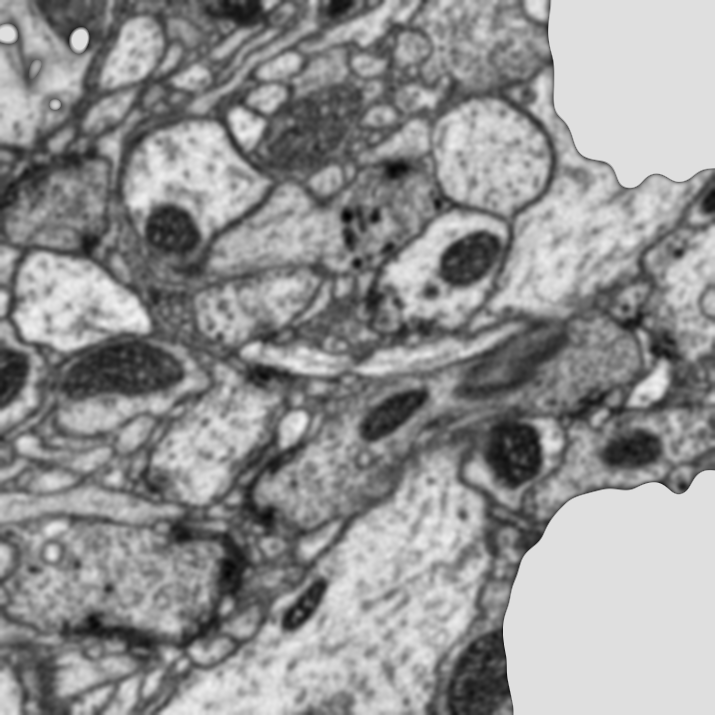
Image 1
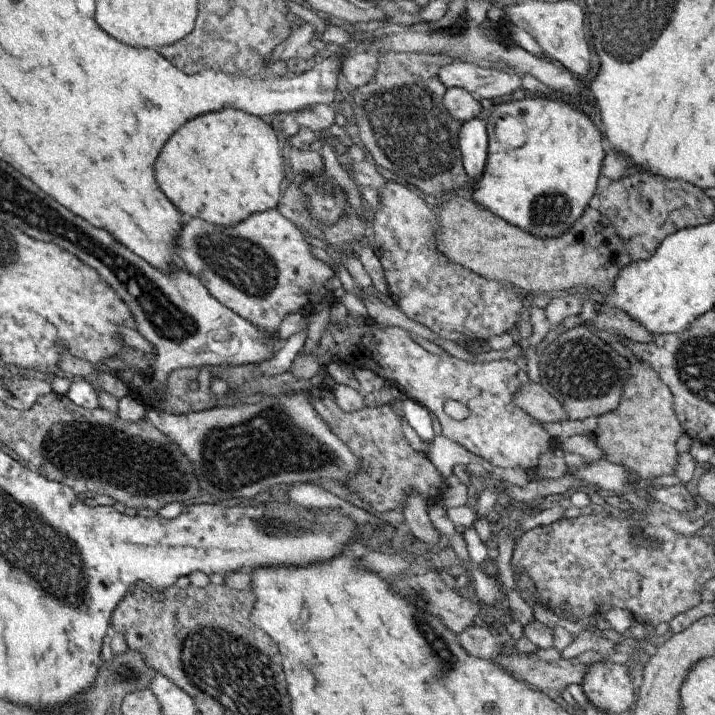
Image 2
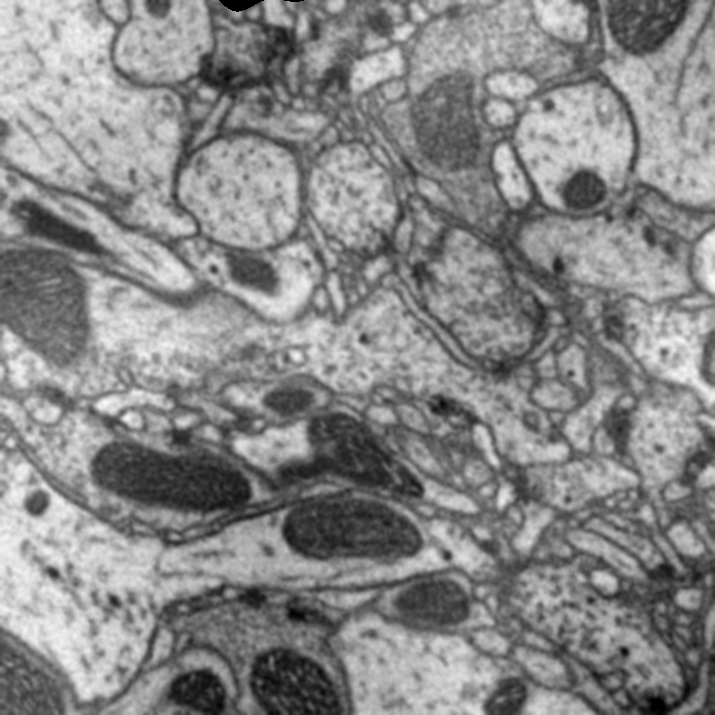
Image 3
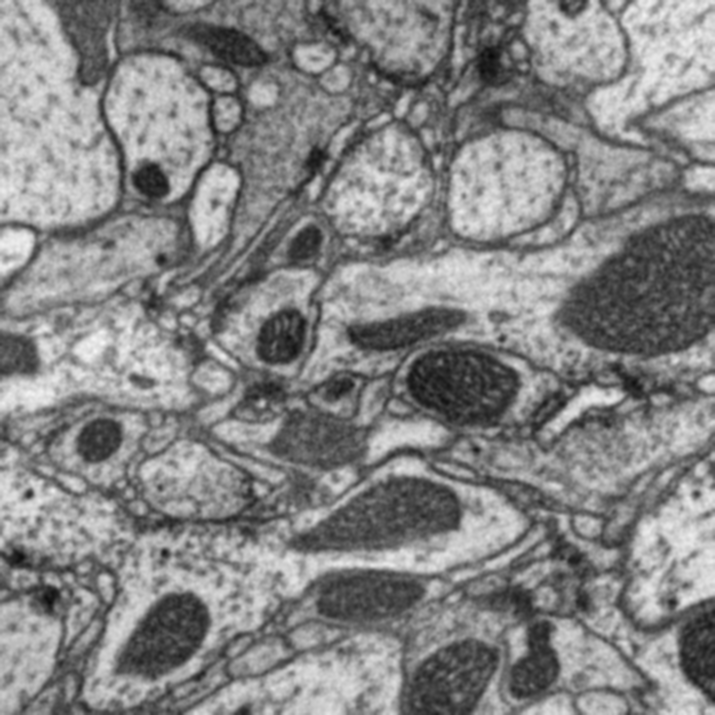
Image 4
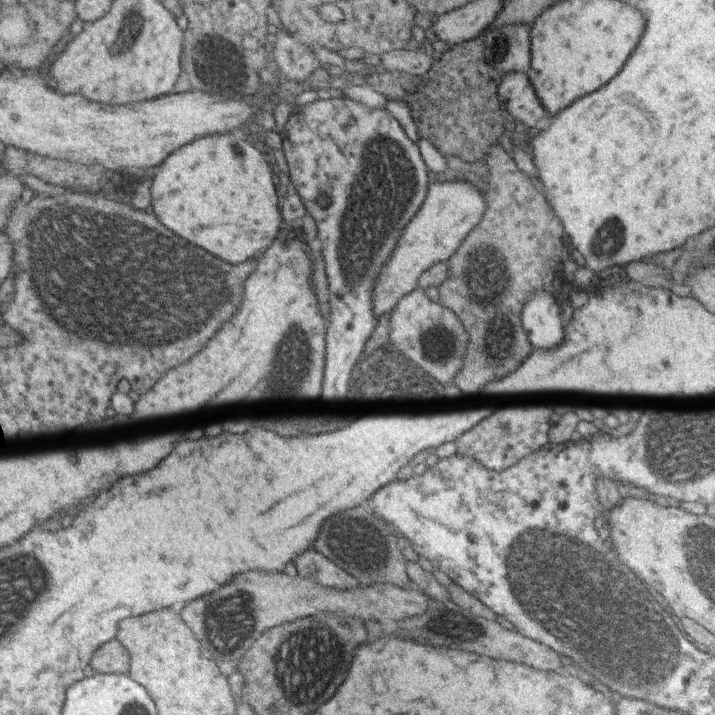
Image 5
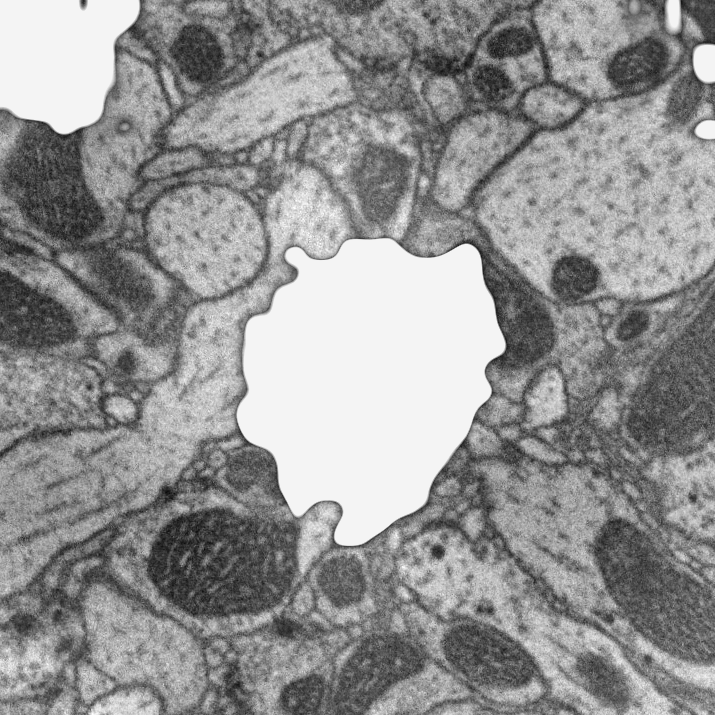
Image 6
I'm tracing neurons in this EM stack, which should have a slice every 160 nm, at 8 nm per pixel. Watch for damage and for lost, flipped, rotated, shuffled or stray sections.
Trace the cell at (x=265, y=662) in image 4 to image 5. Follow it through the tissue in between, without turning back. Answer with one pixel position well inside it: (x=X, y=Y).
(x=225, y=625)

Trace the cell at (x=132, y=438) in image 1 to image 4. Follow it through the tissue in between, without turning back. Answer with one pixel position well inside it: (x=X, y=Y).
(x=217, y=381)

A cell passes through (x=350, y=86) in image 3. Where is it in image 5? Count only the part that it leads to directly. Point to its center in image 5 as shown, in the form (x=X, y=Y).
(x=465, y=23)

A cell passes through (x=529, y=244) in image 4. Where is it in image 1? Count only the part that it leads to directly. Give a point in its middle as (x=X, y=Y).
(x=437, y=282)

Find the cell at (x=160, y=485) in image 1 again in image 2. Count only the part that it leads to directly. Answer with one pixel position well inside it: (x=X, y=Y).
(x=495, y=430)

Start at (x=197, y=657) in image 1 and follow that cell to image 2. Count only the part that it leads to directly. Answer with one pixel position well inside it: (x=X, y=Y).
(x=477, y=642)

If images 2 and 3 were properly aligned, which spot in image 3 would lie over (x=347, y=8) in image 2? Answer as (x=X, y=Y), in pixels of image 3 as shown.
(x=364, y=20)

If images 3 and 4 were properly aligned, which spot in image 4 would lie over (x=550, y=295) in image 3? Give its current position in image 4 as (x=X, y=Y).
(x=195, y=292)

